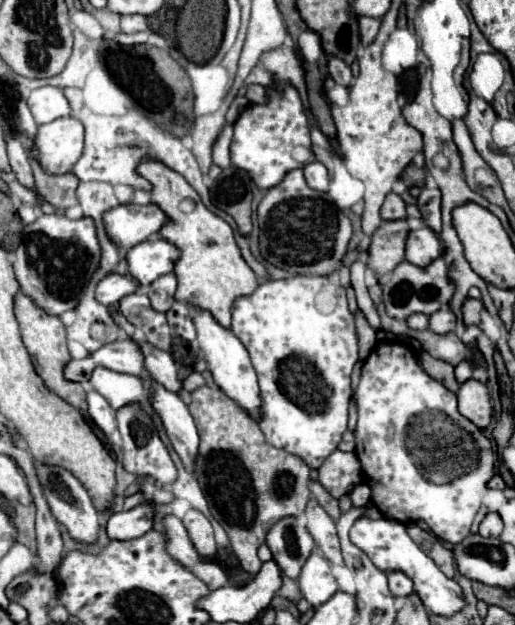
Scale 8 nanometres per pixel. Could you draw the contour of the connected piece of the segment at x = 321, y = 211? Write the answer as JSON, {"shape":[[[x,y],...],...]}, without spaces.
{"shape":[[[302,168],[290,170],[290,174],[286,174],[286,178],[278,186],[274,186],[266,192],[266,196],[262,198],[262,202],[258,206],[258,224],[260,224],[260,252],[266,262],[270,262],[290,274],[306,274],[306,276],[328,276],[328,274],[340,270],[344,288],[350,288],[350,272],[348,272],[348,268],[344,268],[340,264],[340,260],[346,254],[346,244],[352,236],[350,220],[344,216],[344,212],[340,208],[334,206],[334,202],[328,194],[312,190],[306,184]]]}

